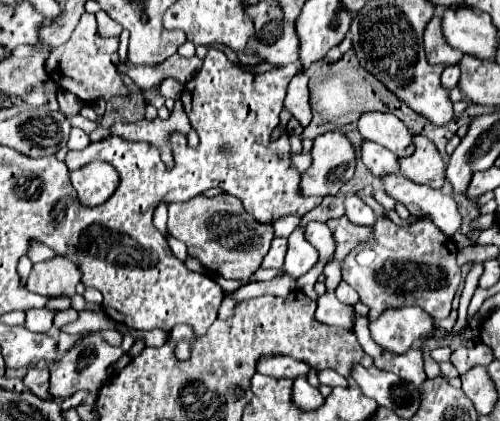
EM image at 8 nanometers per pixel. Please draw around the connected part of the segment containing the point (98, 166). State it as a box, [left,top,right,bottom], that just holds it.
[71,160,119,206]

